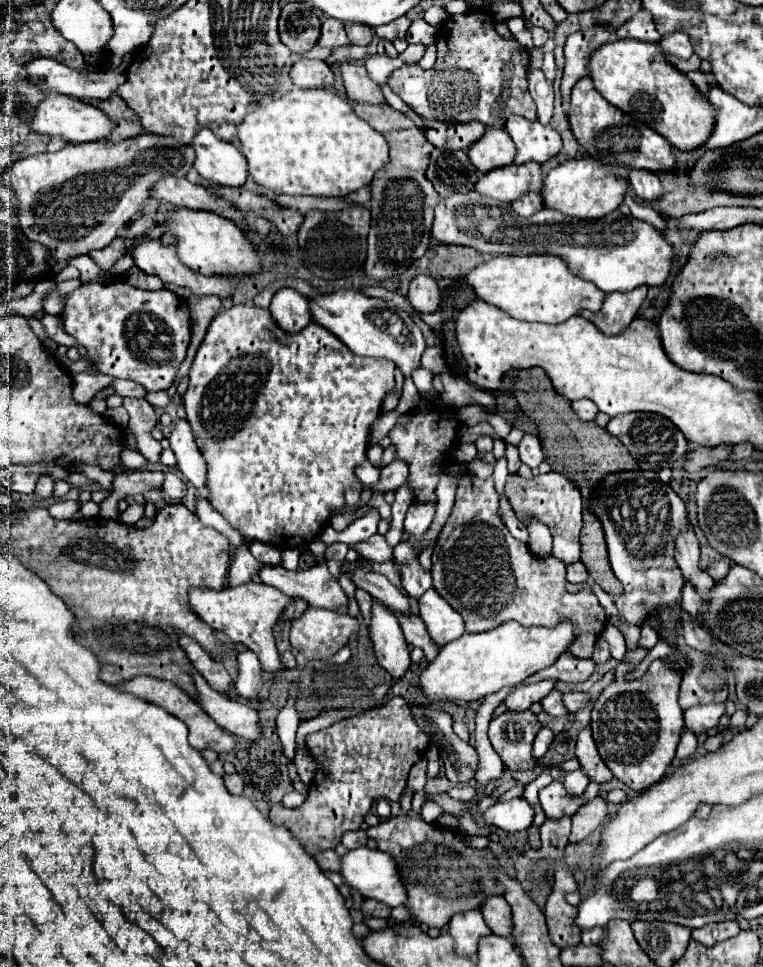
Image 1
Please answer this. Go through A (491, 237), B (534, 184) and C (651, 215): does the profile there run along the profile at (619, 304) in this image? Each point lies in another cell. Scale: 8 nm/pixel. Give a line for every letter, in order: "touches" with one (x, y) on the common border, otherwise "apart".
A: touches (628, 290)
B: apart
C: apart

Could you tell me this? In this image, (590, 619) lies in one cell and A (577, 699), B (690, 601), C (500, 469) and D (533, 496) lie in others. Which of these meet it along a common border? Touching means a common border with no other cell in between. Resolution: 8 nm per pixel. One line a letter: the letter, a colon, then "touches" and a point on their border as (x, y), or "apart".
A: apart
B: apart
C: touches (494, 486)
D: touches (559, 560)

